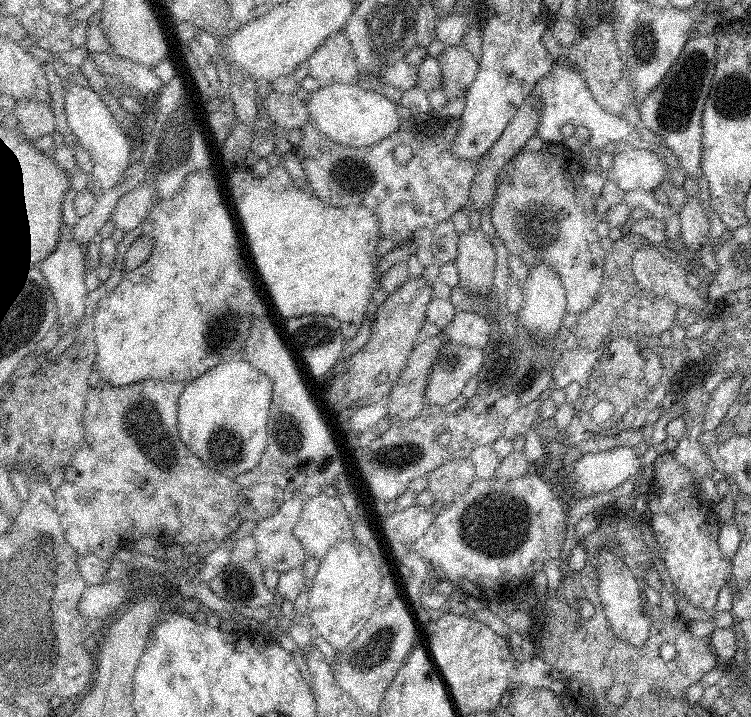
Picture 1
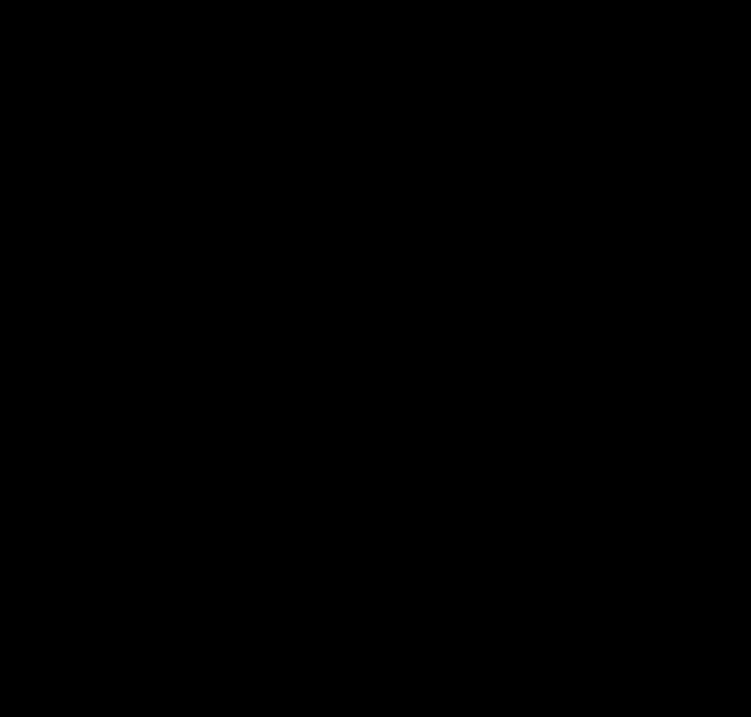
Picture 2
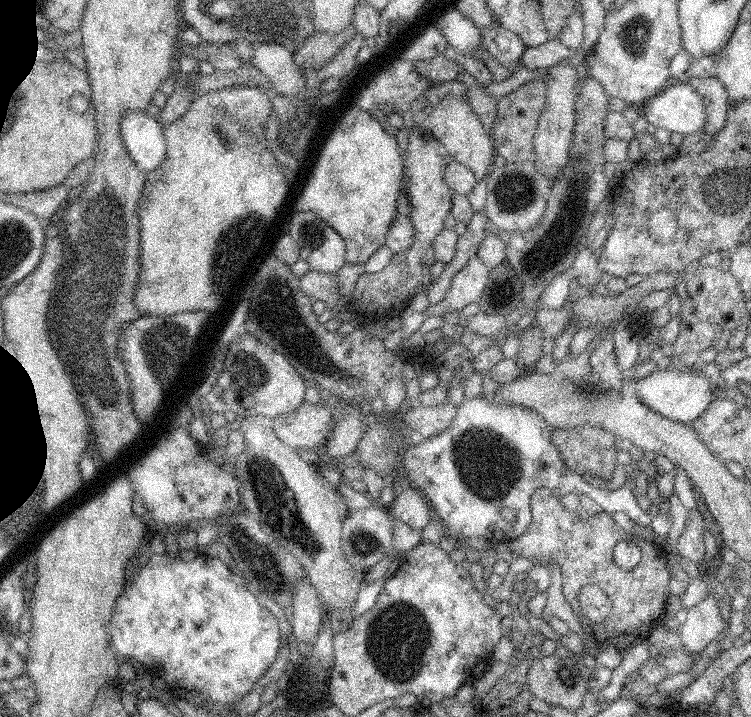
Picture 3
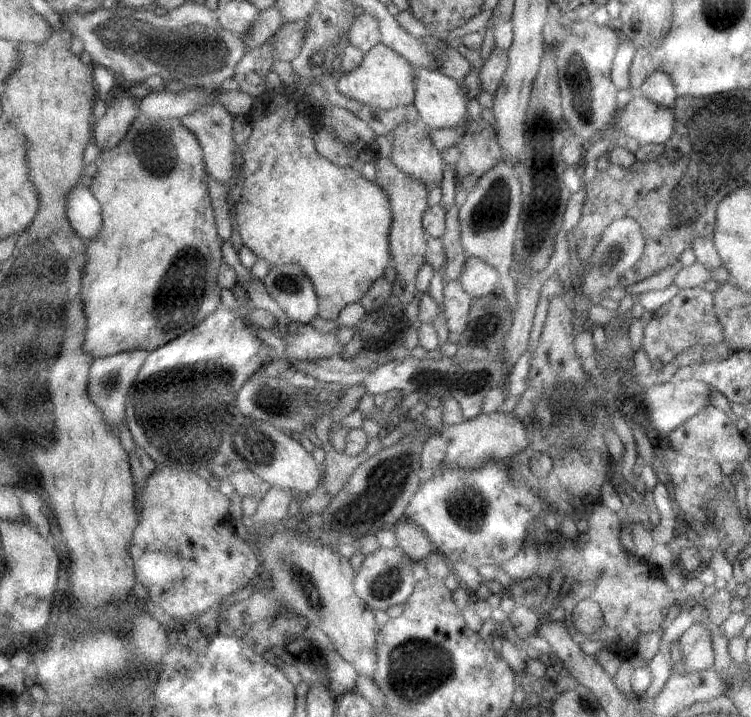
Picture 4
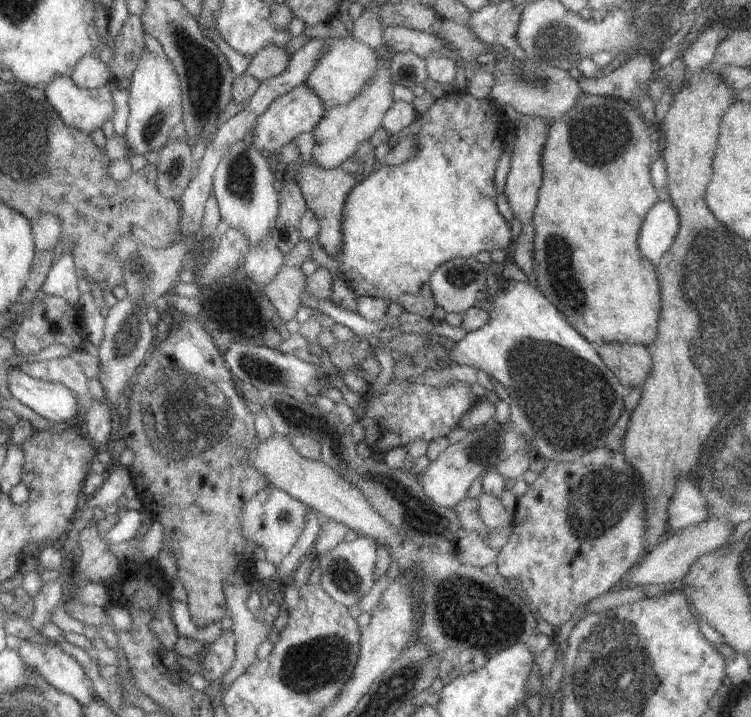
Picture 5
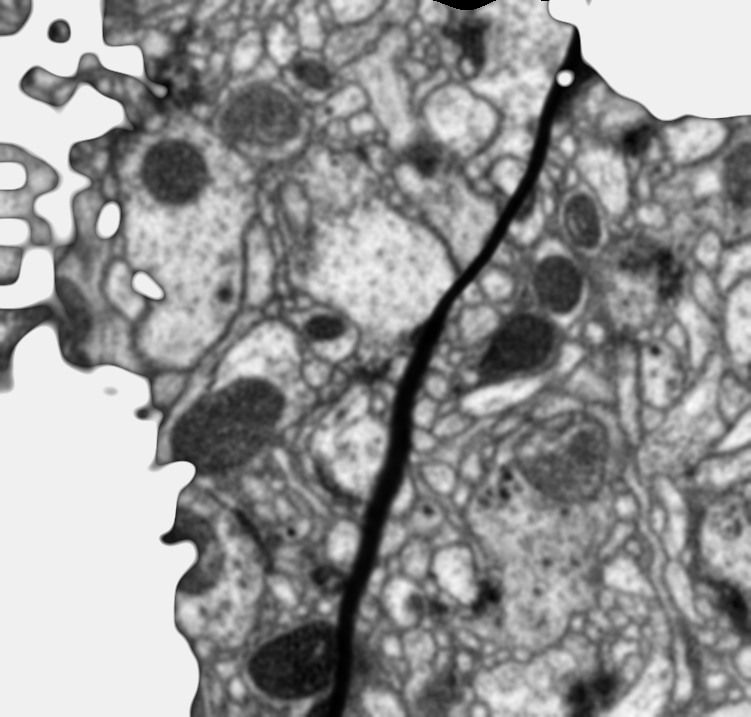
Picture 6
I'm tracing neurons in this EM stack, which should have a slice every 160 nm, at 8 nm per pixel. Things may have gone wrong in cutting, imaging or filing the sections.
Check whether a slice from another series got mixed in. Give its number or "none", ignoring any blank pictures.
none

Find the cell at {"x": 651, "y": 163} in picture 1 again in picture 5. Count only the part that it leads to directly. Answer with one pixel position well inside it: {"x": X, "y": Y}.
{"x": 87, "y": 110}

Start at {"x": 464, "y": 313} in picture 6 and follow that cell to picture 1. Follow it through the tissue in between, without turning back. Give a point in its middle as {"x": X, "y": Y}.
{"x": 455, "y": 364}

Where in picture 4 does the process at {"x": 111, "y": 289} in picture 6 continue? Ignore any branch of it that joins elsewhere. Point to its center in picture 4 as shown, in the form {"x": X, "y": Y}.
{"x": 85, "y": 212}

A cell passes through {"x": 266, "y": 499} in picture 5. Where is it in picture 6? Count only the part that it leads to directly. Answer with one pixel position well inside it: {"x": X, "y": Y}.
{"x": 452, "y": 568}

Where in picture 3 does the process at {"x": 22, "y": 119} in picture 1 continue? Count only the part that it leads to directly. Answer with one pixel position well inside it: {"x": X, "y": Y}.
{"x": 66, "y": 9}

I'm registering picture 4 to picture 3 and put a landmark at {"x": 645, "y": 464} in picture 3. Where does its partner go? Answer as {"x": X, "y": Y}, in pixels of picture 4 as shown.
{"x": 626, "y": 478}

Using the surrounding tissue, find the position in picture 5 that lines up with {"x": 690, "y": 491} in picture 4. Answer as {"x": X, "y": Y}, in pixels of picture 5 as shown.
{"x": 60, "y": 491}

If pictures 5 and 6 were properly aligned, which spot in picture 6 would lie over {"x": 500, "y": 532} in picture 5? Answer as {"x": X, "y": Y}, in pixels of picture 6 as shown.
{"x": 283, "y": 584}

